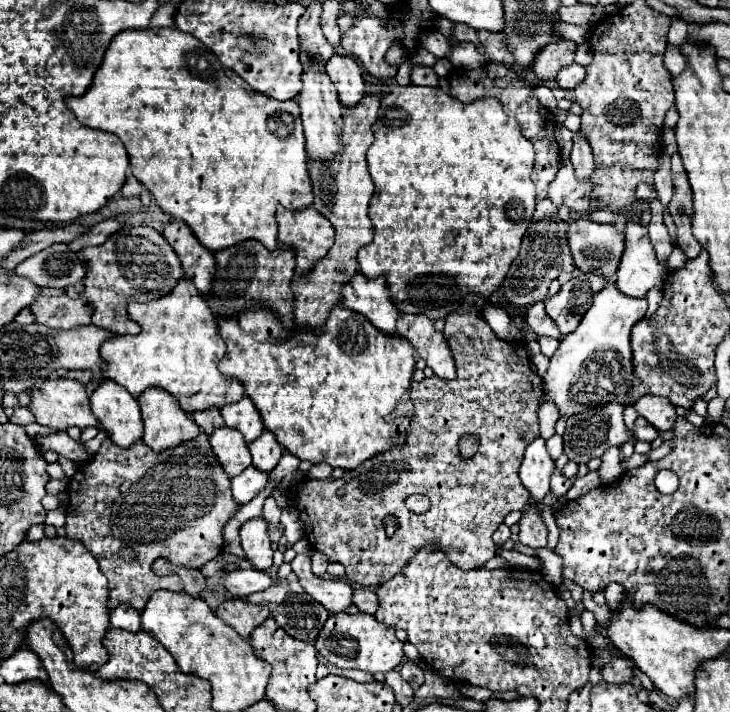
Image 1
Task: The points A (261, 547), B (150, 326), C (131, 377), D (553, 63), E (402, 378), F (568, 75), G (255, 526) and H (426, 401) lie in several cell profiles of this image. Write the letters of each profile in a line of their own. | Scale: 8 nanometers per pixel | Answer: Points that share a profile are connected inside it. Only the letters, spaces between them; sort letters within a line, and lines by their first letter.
A G
B C
D
E
F
H

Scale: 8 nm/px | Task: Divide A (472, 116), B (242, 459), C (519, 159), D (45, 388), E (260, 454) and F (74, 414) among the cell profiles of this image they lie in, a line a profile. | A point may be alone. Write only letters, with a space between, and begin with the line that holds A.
A C
B
D F
E

